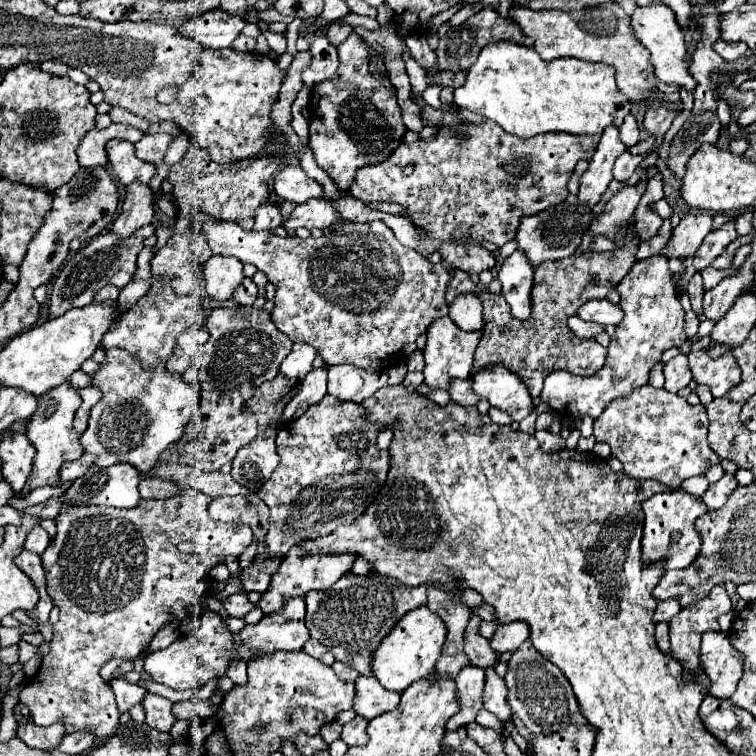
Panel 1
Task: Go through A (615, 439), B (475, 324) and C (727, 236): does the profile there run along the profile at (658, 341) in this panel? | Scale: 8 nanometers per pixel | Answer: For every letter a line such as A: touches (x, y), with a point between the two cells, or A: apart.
A: touches (616, 399)
B: apart
C: apart

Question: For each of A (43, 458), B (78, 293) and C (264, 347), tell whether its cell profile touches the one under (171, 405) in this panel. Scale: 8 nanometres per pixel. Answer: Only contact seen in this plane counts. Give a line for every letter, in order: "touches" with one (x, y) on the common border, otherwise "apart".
A: touches (80, 443)
B: apart
C: touches (167, 448)

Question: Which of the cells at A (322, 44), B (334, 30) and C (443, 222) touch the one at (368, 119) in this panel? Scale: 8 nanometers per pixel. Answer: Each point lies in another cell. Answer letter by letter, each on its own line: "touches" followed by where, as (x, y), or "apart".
A: touches (334, 71)
B: touches (344, 39)
C: touches (372, 164)

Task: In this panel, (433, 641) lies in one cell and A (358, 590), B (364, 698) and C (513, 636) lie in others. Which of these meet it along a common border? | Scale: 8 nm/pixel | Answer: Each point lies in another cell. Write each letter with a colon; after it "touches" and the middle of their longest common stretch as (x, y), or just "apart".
A: touches (389, 632)
B: touches (384, 686)
C: apart

